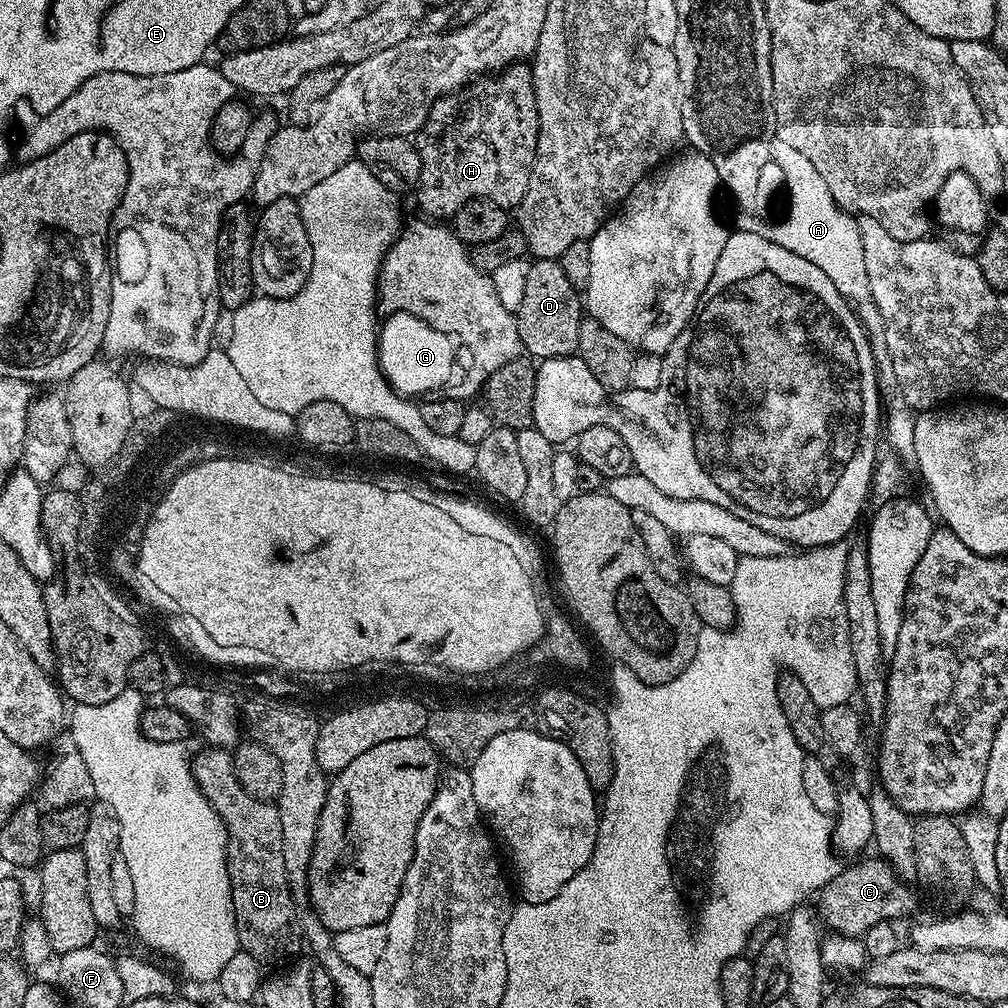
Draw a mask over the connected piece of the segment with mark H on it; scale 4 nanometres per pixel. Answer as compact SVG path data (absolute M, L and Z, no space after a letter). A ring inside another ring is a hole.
M524 62L510 64L495 74L485 74L465 84L457 92L439 96L414 140L420 156L420 183L416 185L414 195L424 211L421 213L428 218L452 218L471 200L489 200L505 210L519 209L530 186L530 174L536 161L539 125L532 70Z

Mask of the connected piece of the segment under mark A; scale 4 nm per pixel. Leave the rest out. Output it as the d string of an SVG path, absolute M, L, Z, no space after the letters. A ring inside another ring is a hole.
M777 143L774 155L778 166L784 171L784 188L788 192L788 217L781 224L772 224L763 229L764 236L778 246L784 246L798 258L814 262L853 307L871 342L872 353L878 371L878 382L883 389L896 388L896 375L890 361L889 346L886 344L885 322L878 313L877 304L870 294L870 278L866 278L866 257L862 254L862 234L856 225L857 217L837 206L826 186L822 174L814 170L806 154L793 150L791 146Z

